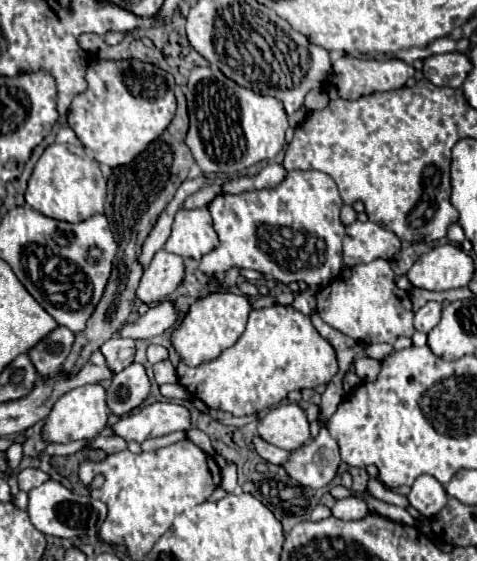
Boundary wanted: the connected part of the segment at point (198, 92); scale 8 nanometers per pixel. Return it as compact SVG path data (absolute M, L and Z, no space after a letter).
M193 69L185 97L191 119L185 143L203 173L233 175L263 159L273 159L283 149L289 125L279 99L239 87L219 69Z

